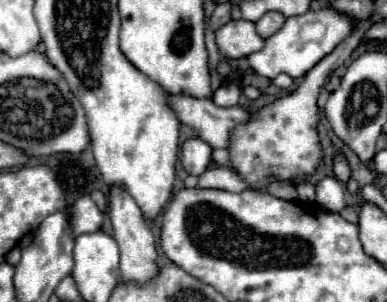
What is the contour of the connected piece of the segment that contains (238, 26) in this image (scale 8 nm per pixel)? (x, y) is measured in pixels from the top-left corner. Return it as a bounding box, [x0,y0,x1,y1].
[217,21,265,59]

